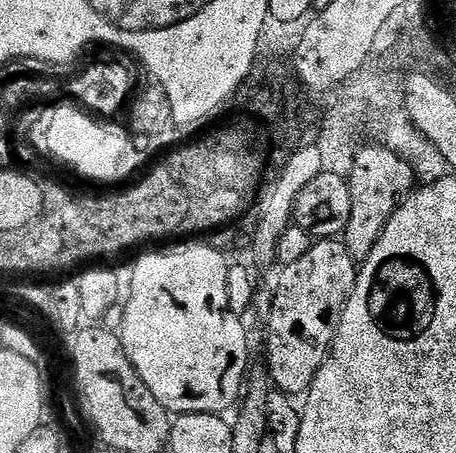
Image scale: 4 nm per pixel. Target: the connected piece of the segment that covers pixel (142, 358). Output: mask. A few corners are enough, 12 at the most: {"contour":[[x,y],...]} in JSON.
{"contour":[[205,242],[147,252],[117,335],[168,413],[226,413],[247,332]]}

